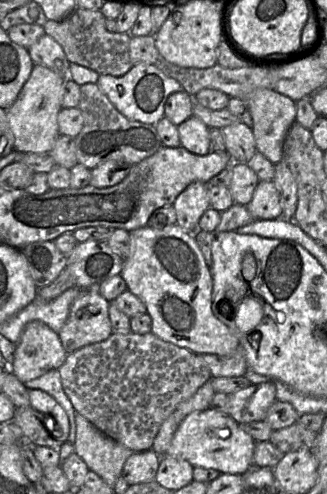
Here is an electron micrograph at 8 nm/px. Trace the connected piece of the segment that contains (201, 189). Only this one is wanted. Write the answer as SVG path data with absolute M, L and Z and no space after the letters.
M194 182L184 189L172 204L176 225L187 232L195 232L203 213L210 208L208 183Z

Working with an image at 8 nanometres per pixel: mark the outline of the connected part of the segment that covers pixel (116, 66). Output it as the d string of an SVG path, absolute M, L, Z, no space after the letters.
M77 8L63 20L47 20L44 31L58 42L70 63L87 67L99 74L122 76L133 66L129 56L130 33L110 32L100 10Z

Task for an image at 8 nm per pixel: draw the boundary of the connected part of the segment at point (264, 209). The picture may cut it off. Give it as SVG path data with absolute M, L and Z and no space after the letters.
M259 181L247 210L255 220L271 220L282 217L279 192L273 181Z

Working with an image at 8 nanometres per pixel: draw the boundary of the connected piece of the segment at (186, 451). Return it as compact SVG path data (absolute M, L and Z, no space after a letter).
M206 409L192 412L182 421L166 455L186 460L193 467L212 468L221 474L243 475L254 467L256 443L230 415Z

